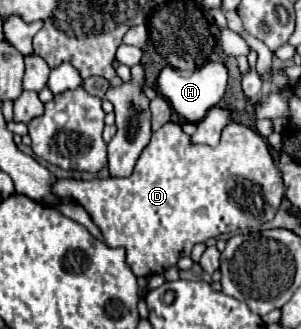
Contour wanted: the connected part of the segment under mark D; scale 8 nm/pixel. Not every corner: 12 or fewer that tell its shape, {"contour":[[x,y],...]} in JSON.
{"contour":[[170,121],[131,177],[59,179],[149,277],[209,237],[269,223],[283,181],[229,123]]}

